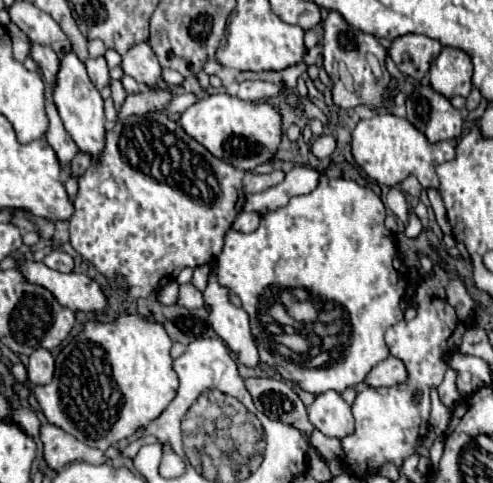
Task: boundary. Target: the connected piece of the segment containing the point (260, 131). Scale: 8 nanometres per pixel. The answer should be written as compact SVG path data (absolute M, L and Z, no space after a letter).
M212 94L192 104L180 114L178 122L184 132L200 142L208 152L240 170L252 170L258 164L272 160L282 138L280 114L270 102L252 104L228 94Z

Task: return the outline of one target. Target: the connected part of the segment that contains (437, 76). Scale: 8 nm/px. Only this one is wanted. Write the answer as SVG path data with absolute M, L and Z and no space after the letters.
M444 48L430 66L430 86L446 98L468 96L472 90L470 56L458 48Z

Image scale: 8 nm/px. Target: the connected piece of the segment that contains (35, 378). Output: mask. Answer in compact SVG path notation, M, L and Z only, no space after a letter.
M40 348L30 354L28 364L28 380L32 384L48 384L54 376L54 358L48 350Z

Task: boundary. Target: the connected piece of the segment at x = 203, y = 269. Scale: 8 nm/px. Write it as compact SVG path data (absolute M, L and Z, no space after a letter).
M204 264L204 266L198 266L196 270L194 270L194 278L192 278L192 284L198 288L198 290L206 290L206 286L208 286L208 276L210 276L210 272L212 272L212 266L210 264Z

